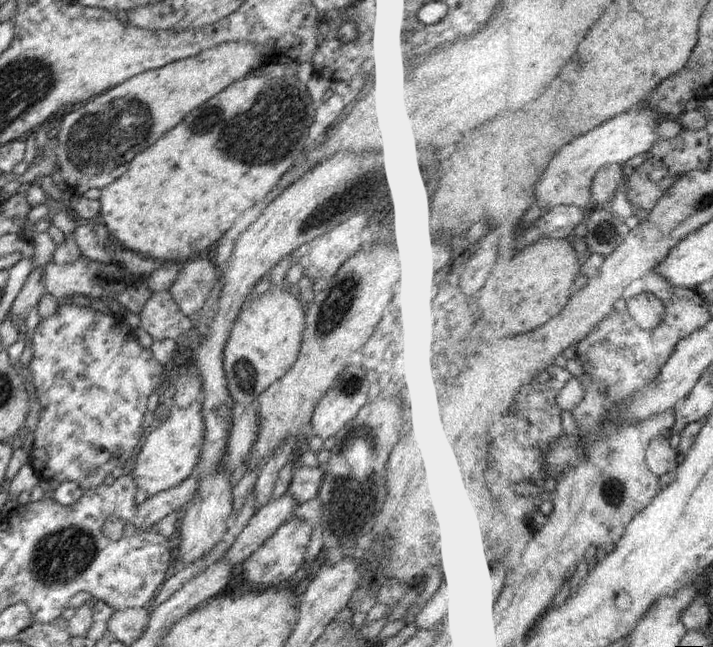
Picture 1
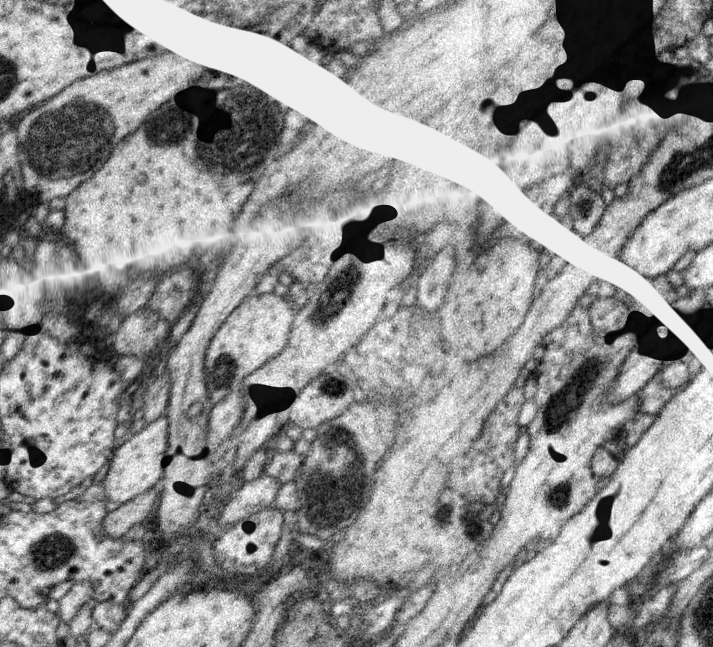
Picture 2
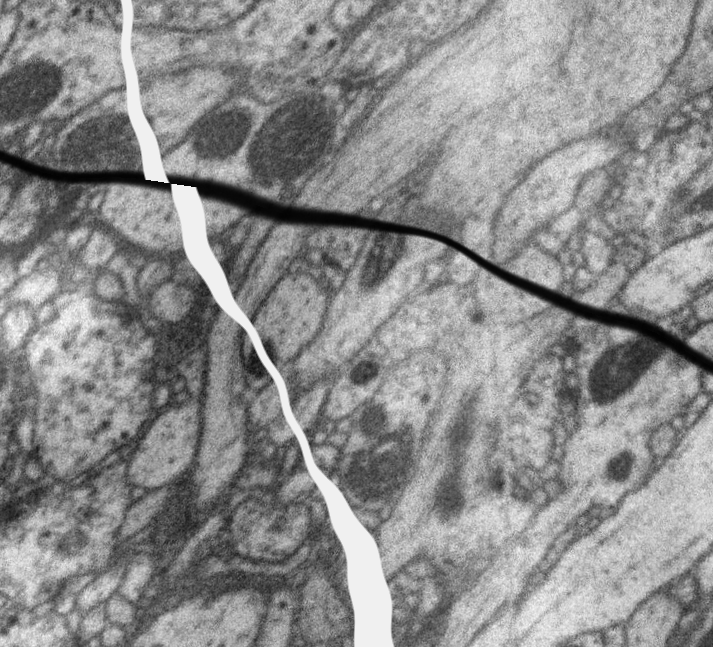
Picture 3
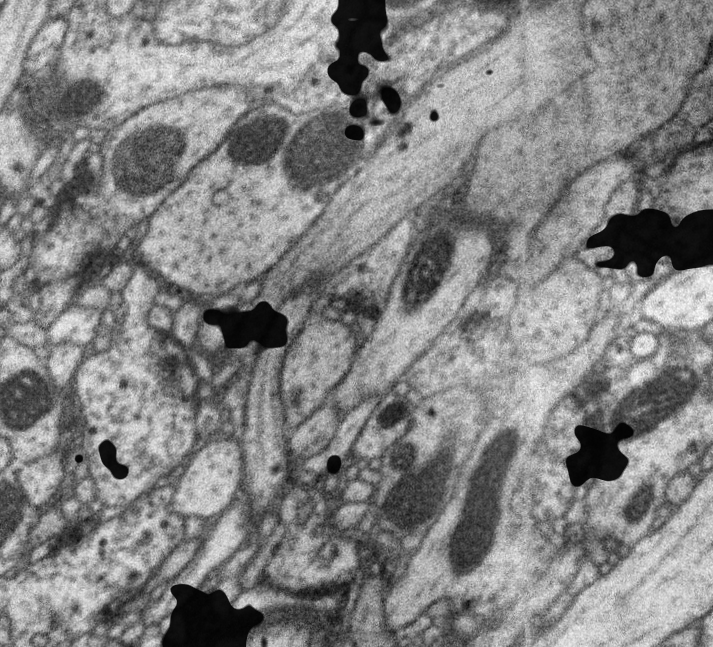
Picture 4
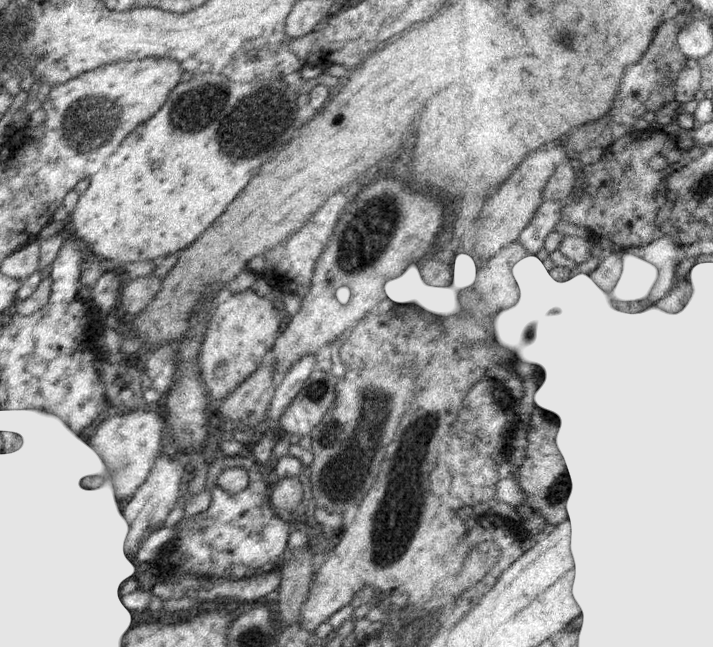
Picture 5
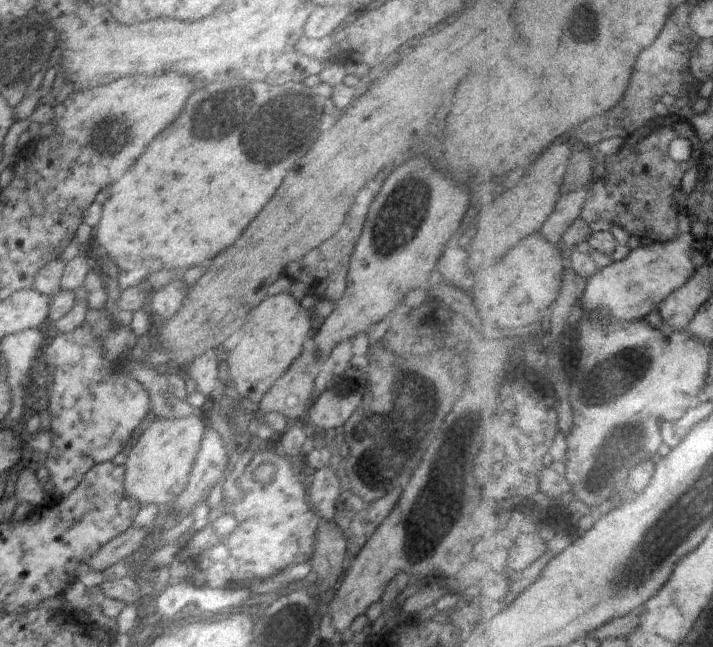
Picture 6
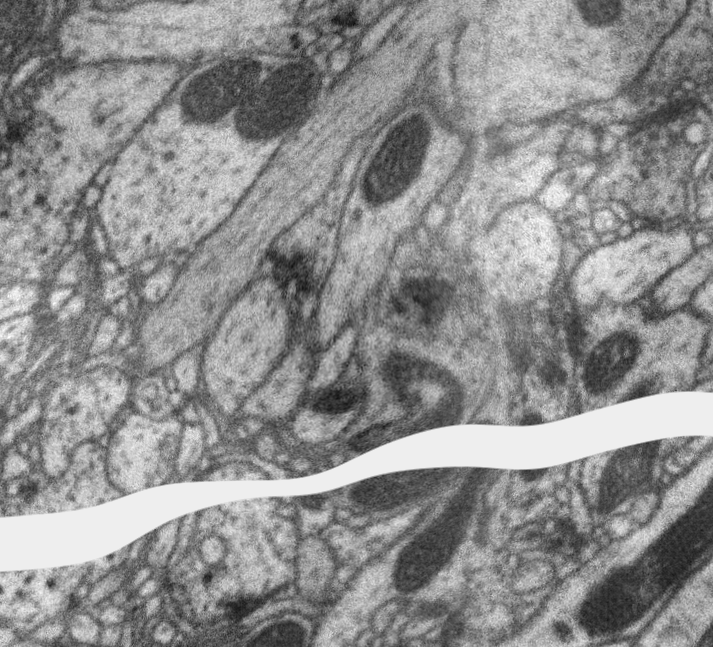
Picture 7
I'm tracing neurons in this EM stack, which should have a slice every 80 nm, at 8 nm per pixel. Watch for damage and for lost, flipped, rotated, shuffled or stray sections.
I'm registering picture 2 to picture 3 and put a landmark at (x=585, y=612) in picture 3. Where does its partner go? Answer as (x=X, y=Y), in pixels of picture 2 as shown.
(x=520, y=637)

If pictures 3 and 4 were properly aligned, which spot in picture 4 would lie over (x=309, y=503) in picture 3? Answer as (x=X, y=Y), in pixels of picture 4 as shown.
(x=354, y=534)

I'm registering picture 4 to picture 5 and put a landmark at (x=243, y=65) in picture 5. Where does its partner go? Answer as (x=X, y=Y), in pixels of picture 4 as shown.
(x=302, y=94)

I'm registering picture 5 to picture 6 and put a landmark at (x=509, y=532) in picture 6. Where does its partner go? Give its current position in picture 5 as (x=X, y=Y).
(x=469, y=541)

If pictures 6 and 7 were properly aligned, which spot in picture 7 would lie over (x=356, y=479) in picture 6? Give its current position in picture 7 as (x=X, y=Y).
(x=349, y=506)

